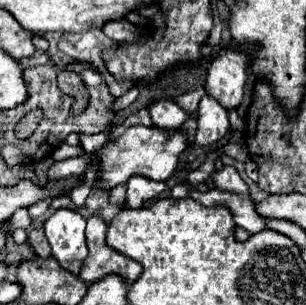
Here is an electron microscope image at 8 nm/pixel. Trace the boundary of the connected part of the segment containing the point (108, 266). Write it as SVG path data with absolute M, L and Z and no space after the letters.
M100 217L88 219L86 243L88 243L90 255L84 261L84 267L80 271L80 279L86 285L92 285L106 275L120 275L126 283L134 283L142 273L140 263L120 255L118 251L112 251L104 239L106 229L108 227L106 227L104 219L100 219Z

